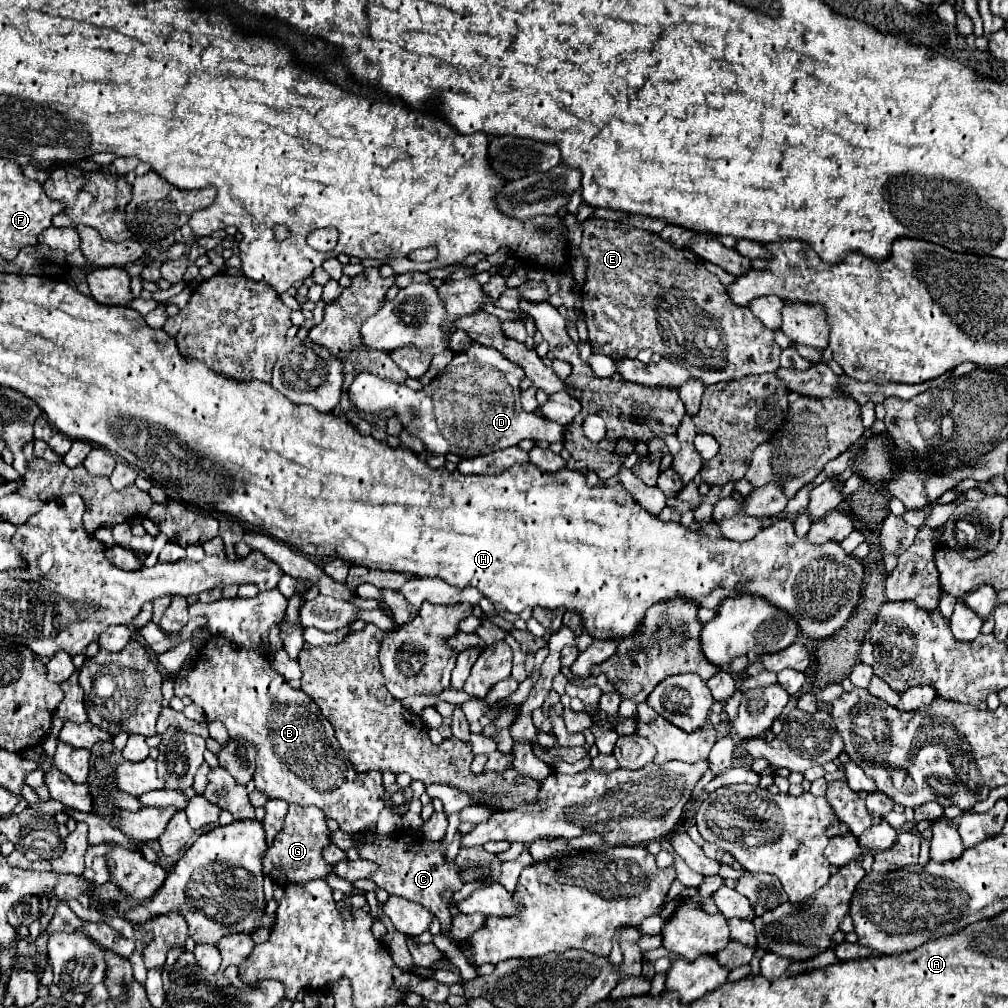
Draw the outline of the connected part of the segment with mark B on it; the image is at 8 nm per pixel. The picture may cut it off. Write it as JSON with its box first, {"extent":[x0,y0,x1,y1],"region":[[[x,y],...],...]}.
{"extent":[175,636,385,834],"region":[[[211,636],[197,654],[187,676],[175,680],[175,696],[189,696],[203,708],[207,720],[219,720],[225,724],[231,740],[249,742],[257,750],[257,768],[253,774],[255,790],[261,790],[269,798],[285,800],[287,804],[313,804],[323,810],[327,818],[333,818],[347,834],[359,834],[365,828],[373,828],[377,824],[379,812],[385,806],[381,772],[355,772],[353,766],[349,766],[349,758],[345,758],[345,752],[333,734],[331,722],[321,716],[317,704],[303,690],[291,688],[287,680],[277,670],[273,670],[269,656],[255,644],[235,644],[225,642],[225,638]]]}

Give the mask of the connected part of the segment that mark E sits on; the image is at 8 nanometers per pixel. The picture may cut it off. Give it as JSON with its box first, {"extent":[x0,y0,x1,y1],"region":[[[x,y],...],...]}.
{"extent":[581,218,781,384],"region":[[[595,218],[583,220],[581,250],[589,260],[587,282],[581,290],[581,312],[589,328],[589,344],[595,354],[599,352],[611,358],[635,358],[641,350],[649,348],[661,358],[683,366],[703,384],[735,380],[747,374],[775,372],[779,368],[781,348],[775,342],[773,330],[753,316],[749,308],[733,306],[733,302],[725,298],[725,286],[715,274],[705,270],[703,260],[691,250],[675,248],[671,242],[659,238],[659,234],[629,228],[623,222]]]}

